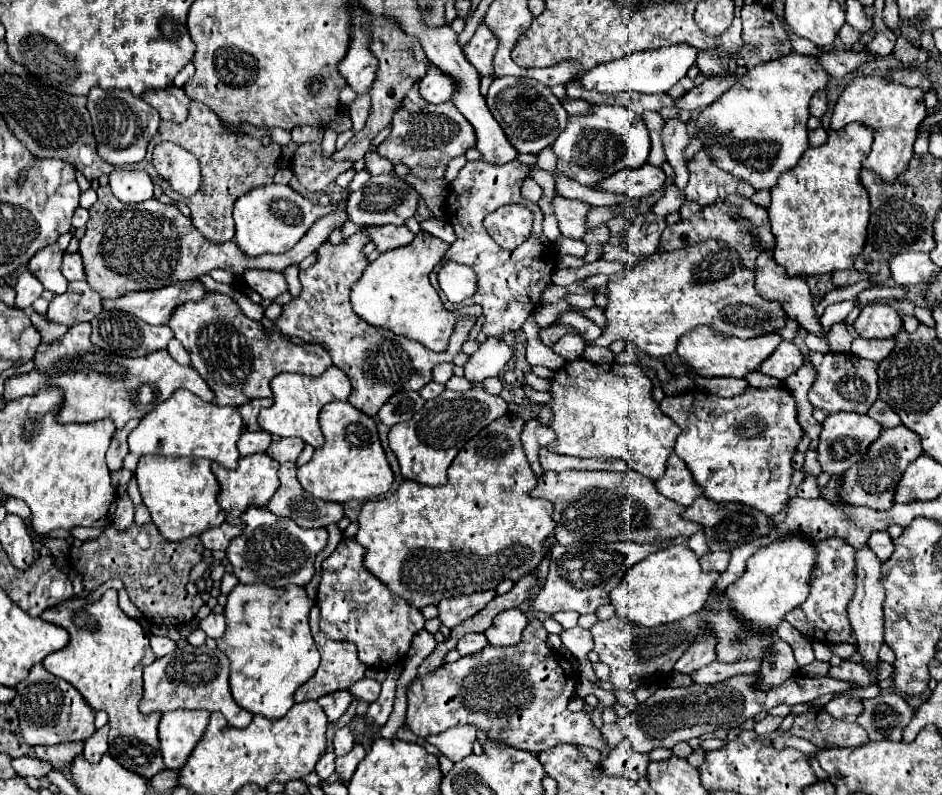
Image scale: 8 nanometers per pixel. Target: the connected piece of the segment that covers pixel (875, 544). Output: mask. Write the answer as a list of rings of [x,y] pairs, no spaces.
[[[882,530],[882,532],[872,532],[870,538],[868,538],[868,546],[872,548],[872,552],[874,552],[882,562],[888,560],[888,558],[892,556],[892,552],[894,552],[892,538],[890,538],[890,534],[888,534],[886,530]]]

